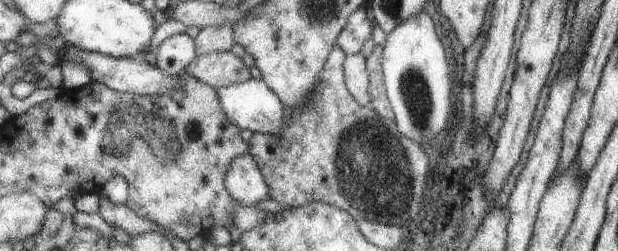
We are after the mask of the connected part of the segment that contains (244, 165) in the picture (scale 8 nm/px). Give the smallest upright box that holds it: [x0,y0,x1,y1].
[226,153,269,206]

